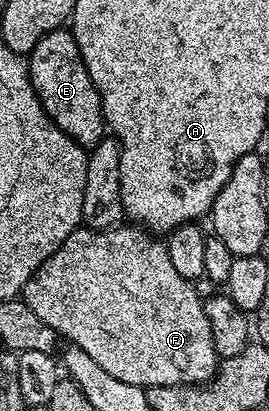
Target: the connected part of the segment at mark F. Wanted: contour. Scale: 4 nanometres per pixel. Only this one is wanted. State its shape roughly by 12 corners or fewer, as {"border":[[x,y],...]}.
{"border":[[80,225],[21,298],[109,377],[215,377],[204,296],[138,225]]}

